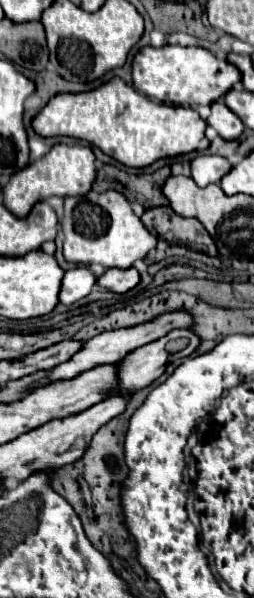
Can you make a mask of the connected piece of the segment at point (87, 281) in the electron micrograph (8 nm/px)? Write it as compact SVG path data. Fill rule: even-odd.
M78 266L64 274L62 290L60 290L60 302L62 304L74 304L80 298L88 296L92 292L92 286L96 284L96 276L86 268Z

